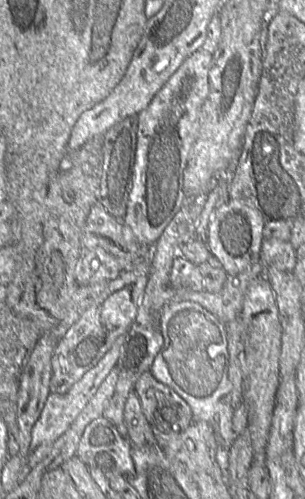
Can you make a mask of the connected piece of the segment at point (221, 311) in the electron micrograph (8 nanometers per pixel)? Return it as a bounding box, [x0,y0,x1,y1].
[174,262,263,324]

